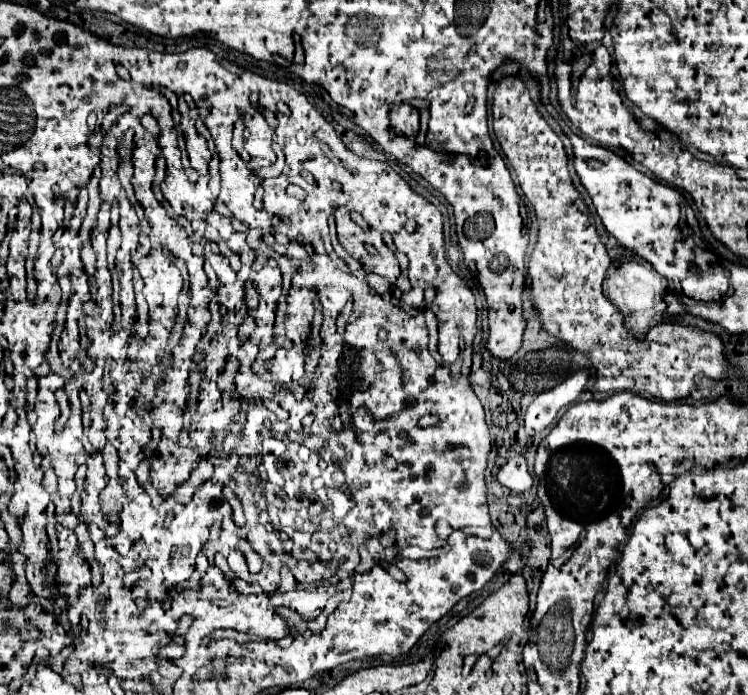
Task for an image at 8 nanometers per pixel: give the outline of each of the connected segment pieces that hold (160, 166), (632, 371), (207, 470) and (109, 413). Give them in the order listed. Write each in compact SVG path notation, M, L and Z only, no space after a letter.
M161 154L160 157L156 161L156 173L155 177L152 182L152 191L156 197L156 199L161 203L162 206L170 206L165 200L162 195L160 185L164 181L164 175L165 175L165 158Z
M504 77L500 81L494 93L492 113L500 147L538 217L538 243L530 257L532 301L540 309L544 329L592 361L596 369L596 391L630 391L650 394L660 401L676 401L696 389L694 377L698 373L712 379L726 377L728 363L724 359L724 345L714 333L698 327L681 327L675 322L656 325L644 339L634 339L626 331L622 313L602 293L602 281L612 261L600 243L594 219L576 207L580 193L572 185L564 145L536 111L520 77Z
M202 459L202 463L192 472L192 483L203 484L205 480L212 477L213 471L214 467L210 467L210 463L206 463L206 459Z
M105 407L104 415L106 417L106 433L107 435L118 435L119 418L115 415L113 407Z

